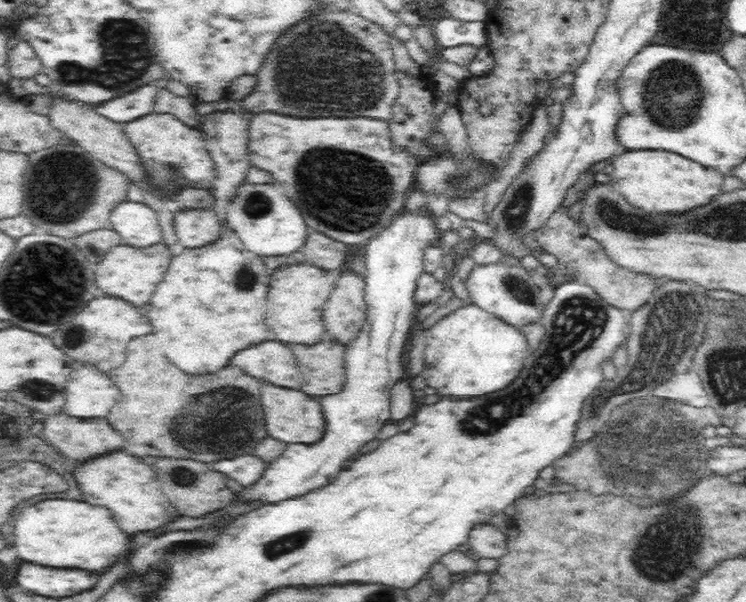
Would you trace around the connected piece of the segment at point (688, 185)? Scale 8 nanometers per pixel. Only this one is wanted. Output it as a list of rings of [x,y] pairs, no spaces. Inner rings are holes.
[[[669,150],[626,151],[613,160],[613,166],[612,177],[616,190],[622,193],[630,204],[644,209],[649,215],[658,212],[684,212],[684,210],[690,210],[690,208],[710,202],[716,194],[721,192],[720,186],[722,186],[723,178],[726,175],[713,166],[704,166]]]

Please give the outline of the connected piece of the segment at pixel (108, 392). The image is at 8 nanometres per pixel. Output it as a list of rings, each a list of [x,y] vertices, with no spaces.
[[[76,366],[73,380],[66,383],[66,398],[60,413],[76,422],[106,418],[120,398],[108,376],[90,366]]]

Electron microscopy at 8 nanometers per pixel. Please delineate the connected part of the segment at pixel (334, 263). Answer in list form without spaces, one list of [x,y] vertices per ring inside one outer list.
[[[319,232],[309,233],[299,251],[306,257],[308,267],[318,267],[324,271],[341,271],[342,260],[350,252],[344,243],[335,241]]]

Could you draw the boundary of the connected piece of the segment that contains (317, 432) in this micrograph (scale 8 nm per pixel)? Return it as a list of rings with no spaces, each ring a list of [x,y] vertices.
[[[264,384],[260,390],[260,398],[262,398],[264,420],[266,420],[266,430],[270,438],[276,438],[279,442],[286,442],[286,444],[310,445],[322,438],[325,421],[320,404],[314,400],[313,396]]]

